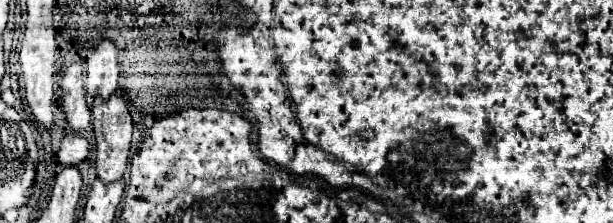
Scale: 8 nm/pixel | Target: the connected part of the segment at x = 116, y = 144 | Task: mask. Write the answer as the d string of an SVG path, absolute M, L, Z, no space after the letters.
M110 95L108 99L96 97L92 103L92 115L94 115L94 135L96 135L96 169L98 177L104 183L112 183L120 179L126 171L128 163L128 151L132 141L132 117L130 111L120 95Z

